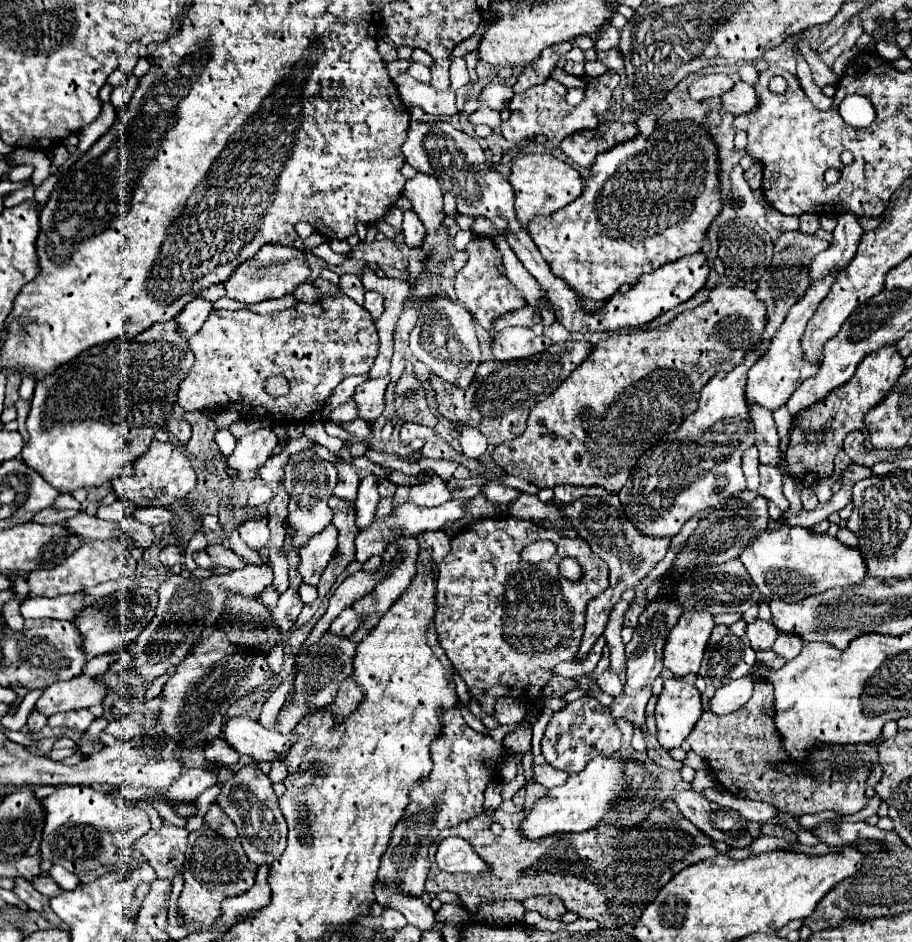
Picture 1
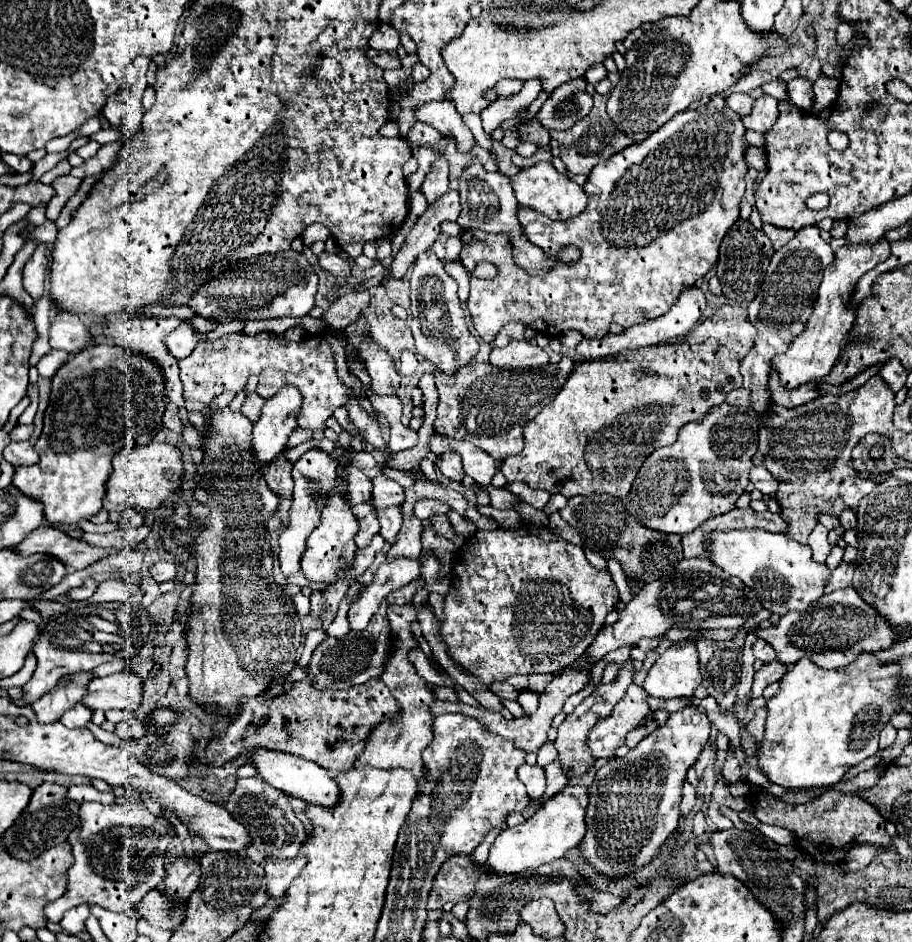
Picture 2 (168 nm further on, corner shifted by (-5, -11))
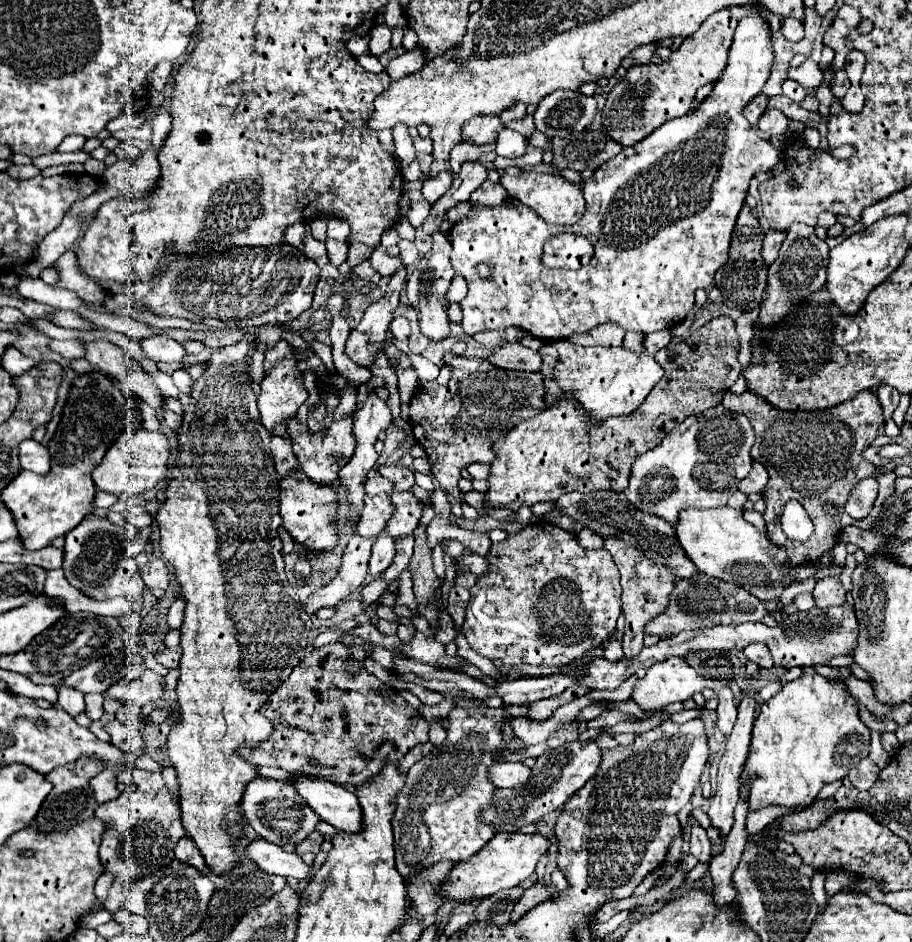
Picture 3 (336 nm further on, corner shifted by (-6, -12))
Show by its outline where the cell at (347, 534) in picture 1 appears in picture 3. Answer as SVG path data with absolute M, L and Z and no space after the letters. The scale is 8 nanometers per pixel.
M388 494L378 496L364 496L364 510L358 522L360 536L376 536L386 528L386 520L394 514L394 506L390 504Z

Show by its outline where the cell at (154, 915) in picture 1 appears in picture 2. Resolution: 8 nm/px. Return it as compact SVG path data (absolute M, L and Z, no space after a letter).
M175 859L165 865L167 877L165 877L165 897L171 901L185 901L197 887L199 881L199 863L189 859Z

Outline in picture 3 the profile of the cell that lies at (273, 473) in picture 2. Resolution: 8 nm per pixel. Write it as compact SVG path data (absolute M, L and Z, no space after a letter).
M272 436L272 454L276 462L278 476L288 476L296 466L296 456L292 452L292 442L280 436Z

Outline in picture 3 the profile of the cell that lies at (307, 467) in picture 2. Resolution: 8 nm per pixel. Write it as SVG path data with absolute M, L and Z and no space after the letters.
M352 414L334 420L330 424L330 428L320 430L320 432L312 432L306 424L302 424L298 420L298 416L294 416L294 420L290 420L290 424L286 426L288 434L292 438L292 446L294 452L298 456L298 468L314 482L320 484L334 484L338 482L338 472L342 466L346 466L350 462L350 456L354 454L354 434L352 434Z

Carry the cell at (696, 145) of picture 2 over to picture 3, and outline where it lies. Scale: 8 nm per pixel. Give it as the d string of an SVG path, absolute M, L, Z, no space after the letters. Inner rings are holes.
M754 14L754 16L748 16L744 20L740 20L738 28L736 28L736 34L734 34L734 42L730 46L730 54L728 54L728 66L722 74L722 78L714 84L714 90L712 94L700 102L700 106L696 110L692 110L688 116L682 116L682 118L674 118L674 120L668 120L662 128L654 130L646 140L642 140L640 144L636 146L630 146L630 148L624 148L618 156L614 156L612 160L608 160L606 164L602 164L592 178L588 178L584 182L584 198L586 198L586 212L582 216L580 222L576 222L574 226L566 226L566 228L560 228L560 226L550 226L546 224L532 208L524 206L520 200L514 200L514 198L506 198L500 208L488 208L488 206L482 206L482 204L476 204L462 220L458 220L452 230L450 230L450 242L452 242L452 252L450 252L450 262L456 270L458 276L462 276L468 284L468 294L464 296L462 300L462 314L464 314L464 320L462 320L462 328L468 336L476 334L476 332L482 332L482 330L502 330L502 328L508 328L508 326L516 326L516 328L522 328L524 332L530 332L532 336L540 338L540 340L562 340L562 338L568 338L570 334L586 334L588 330L596 328L598 324L604 324L604 322L614 322L614 324L620 324L624 330L634 330L634 332L642 332L642 334L650 334L650 332L658 332L658 330L670 330L672 326L680 324L688 312L692 310L694 306L694 292L698 288L708 288L712 282L714 282L714 274L718 268L722 268L726 262L728 262L728 248L730 248L730 236L732 236L732 230L734 230L734 222L736 222L736 216L744 204L744 198L748 194L748 184L752 180L752 176L760 170L772 170L780 158L778 158L778 152L774 150L774 146L760 138L756 134L756 130L744 120L742 116L742 108L756 96L760 94L762 86L766 84L768 76L770 76L770 68L772 68L772 60L774 60L774 50L772 50L772 40L770 40L770 24L766 18L762 18L760 14ZM560 232L574 232L574 234L580 234L580 236L586 236L592 244L594 244L594 258L590 260L588 266L580 268L578 272L568 272L568 270L554 270L554 268L546 268L540 260L542 256L542 246L548 238L552 238L554 234L560 234ZM478 264L486 264L486 266L492 266L492 272L488 278L482 278L478 274Z

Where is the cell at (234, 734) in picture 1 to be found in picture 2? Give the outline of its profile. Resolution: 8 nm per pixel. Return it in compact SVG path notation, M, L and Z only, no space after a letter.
M259 747L257 751L251 753L251 763L255 765L261 779L265 779L269 785L273 785L275 789L279 789L287 795L295 795L307 803L325 805L325 807L333 807L339 799L339 787L337 787L335 779L331 777L331 773L313 761L307 761L307 759L301 759L295 755L287 755L283 751L265 751L263 747Z

